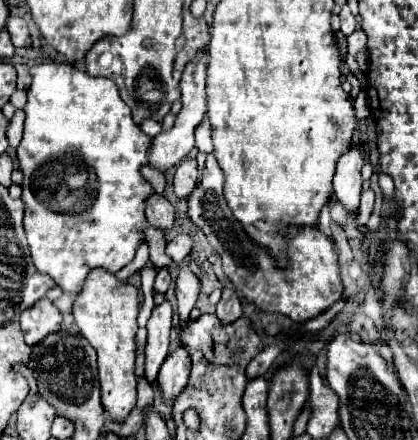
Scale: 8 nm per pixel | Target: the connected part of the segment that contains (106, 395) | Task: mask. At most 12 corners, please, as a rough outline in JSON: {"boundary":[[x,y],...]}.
{"boundary":[[95,270],[73,316],[97,350],[101,404],[137,402],[139,292]]}

